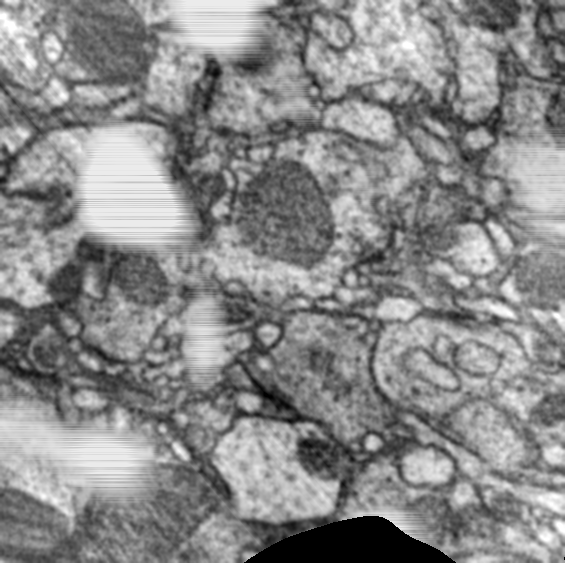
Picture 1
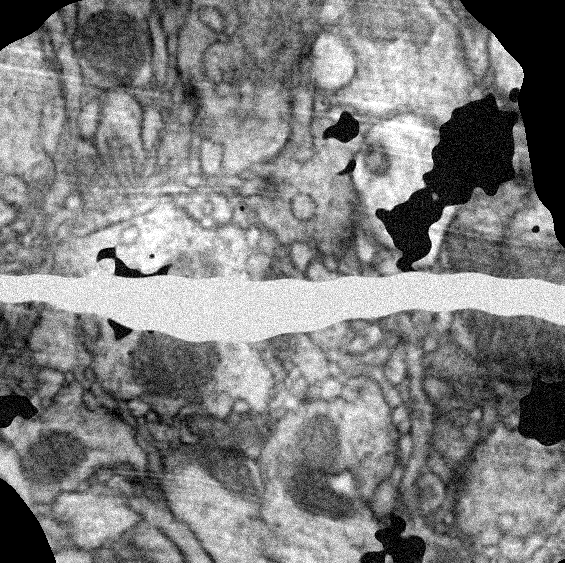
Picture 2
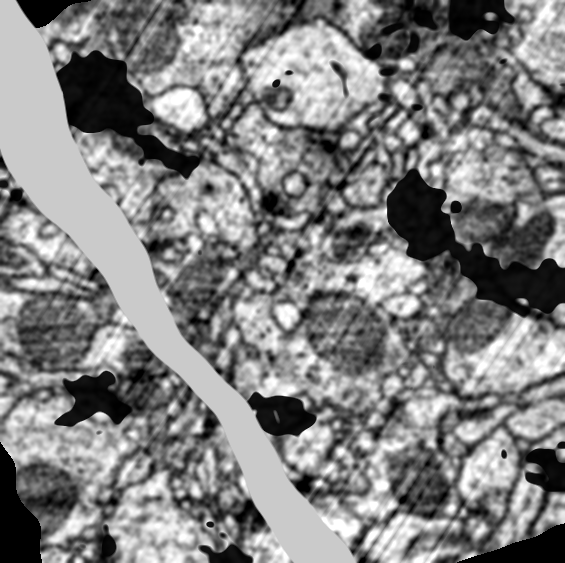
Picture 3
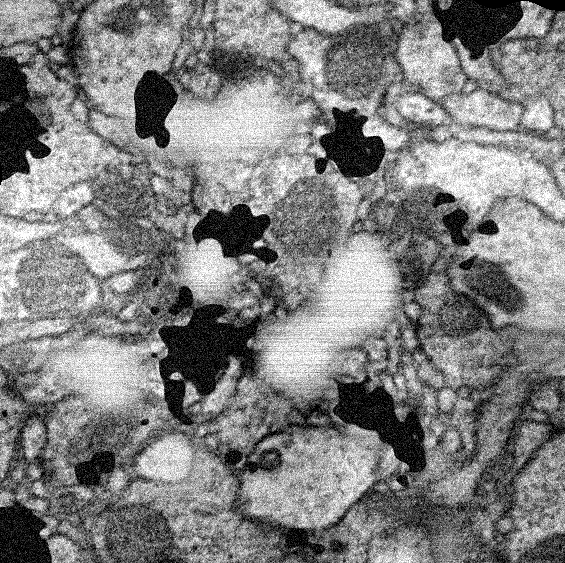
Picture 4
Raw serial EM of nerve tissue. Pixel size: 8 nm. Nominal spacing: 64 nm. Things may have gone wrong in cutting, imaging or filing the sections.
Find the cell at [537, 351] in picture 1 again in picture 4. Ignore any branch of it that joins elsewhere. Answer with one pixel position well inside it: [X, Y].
[25, 357]

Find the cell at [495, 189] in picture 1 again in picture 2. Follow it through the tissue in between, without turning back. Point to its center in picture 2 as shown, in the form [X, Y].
[52, 121]

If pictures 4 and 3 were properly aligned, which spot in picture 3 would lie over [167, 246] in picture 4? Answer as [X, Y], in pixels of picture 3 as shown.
[201, 329]

